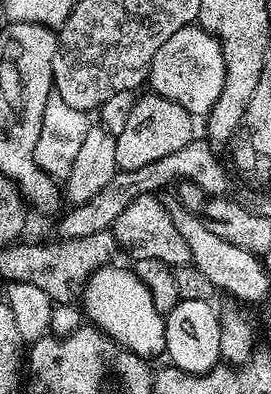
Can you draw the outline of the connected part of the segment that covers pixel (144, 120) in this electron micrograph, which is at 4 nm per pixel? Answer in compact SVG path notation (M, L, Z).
M152 91L147 92L147 97L139 96L132 107L132 115L128 115L124 131L114 139L119 170L148 167L148 163L156 163L166 155L180 151L189 141L195 140L194 125L195 118L184 111L184 107L172 103L172 99L164 99Z

